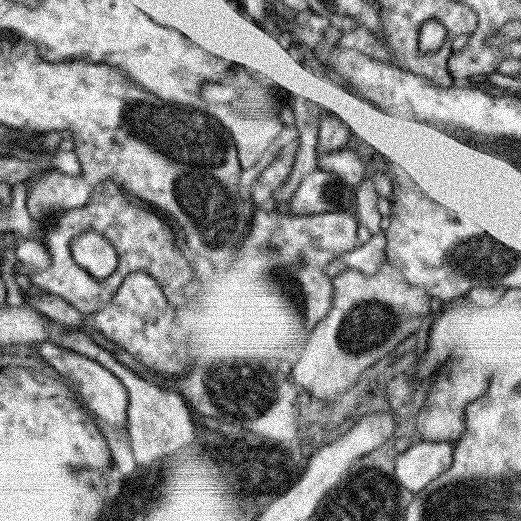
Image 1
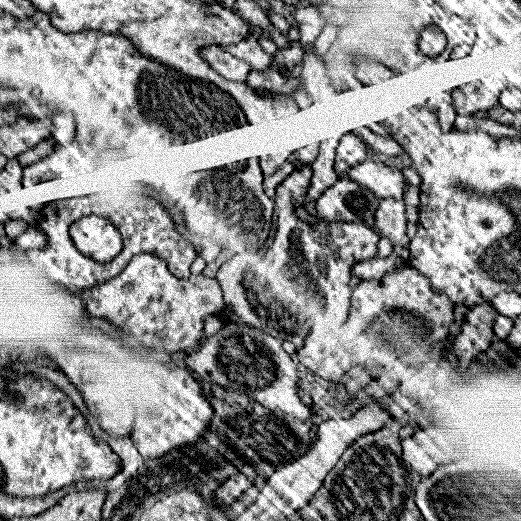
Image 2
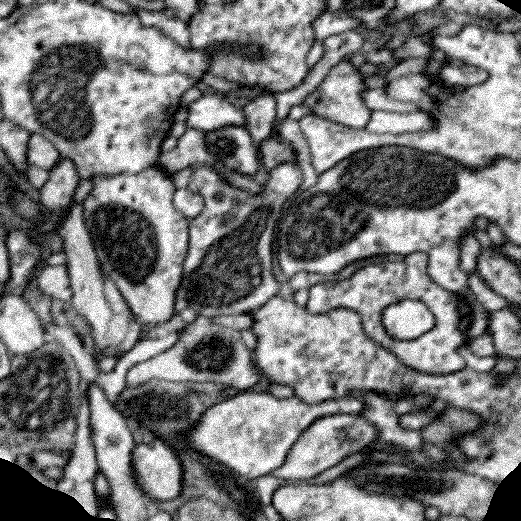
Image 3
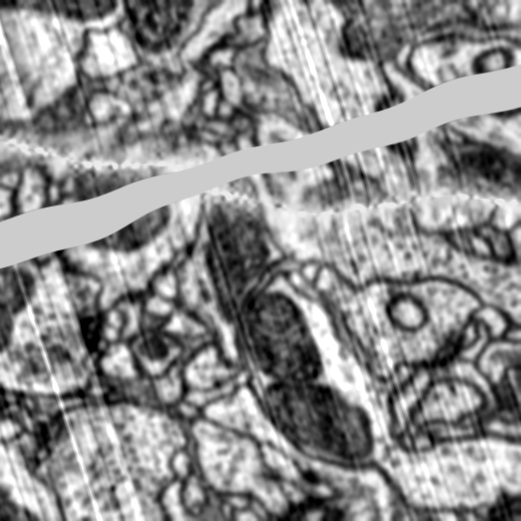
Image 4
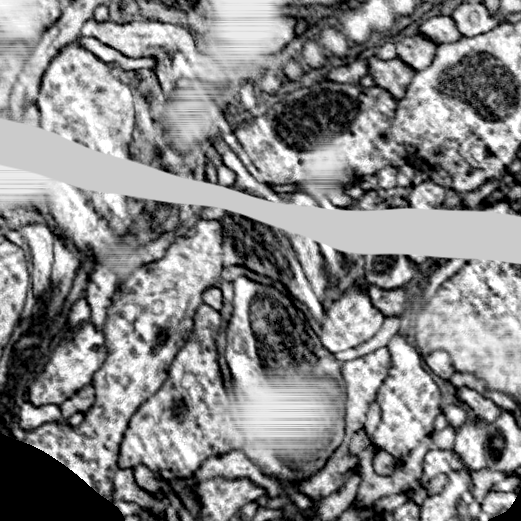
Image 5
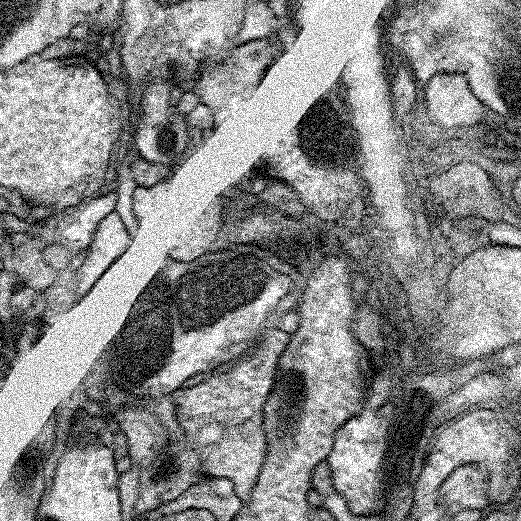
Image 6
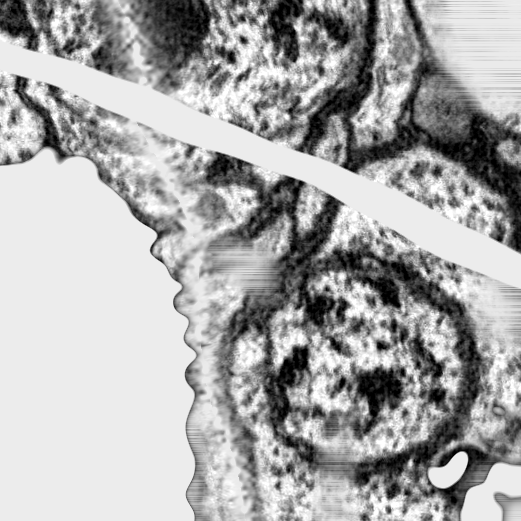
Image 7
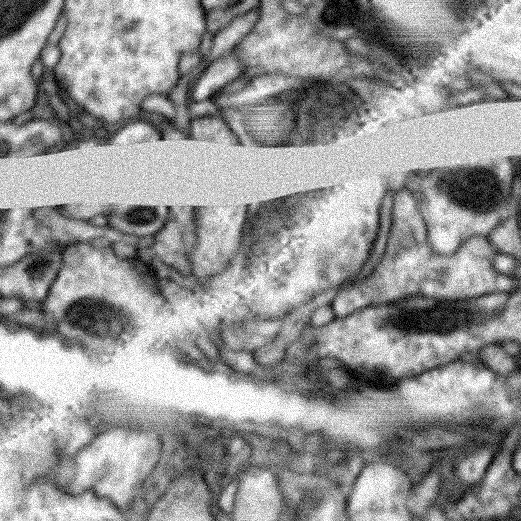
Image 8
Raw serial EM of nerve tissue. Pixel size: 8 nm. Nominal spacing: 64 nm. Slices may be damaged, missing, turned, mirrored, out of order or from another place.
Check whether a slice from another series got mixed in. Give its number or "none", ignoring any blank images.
7

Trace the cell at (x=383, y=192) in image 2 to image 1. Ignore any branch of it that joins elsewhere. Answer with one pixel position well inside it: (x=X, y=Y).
(x=344, y=164)

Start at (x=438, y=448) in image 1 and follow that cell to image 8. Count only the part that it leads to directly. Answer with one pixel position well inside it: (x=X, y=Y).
(x=117, y=465)

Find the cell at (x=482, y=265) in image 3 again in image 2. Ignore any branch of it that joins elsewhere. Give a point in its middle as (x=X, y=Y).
(x=11, y=141)

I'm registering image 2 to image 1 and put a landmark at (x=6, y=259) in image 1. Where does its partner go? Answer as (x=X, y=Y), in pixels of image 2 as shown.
(x=9, y=247)

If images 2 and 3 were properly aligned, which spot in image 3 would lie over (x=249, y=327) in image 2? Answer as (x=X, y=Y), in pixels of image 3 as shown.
(x=226, y=321)

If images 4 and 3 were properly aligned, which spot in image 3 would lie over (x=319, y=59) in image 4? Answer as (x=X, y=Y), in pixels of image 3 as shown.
(x=190, y=449)

